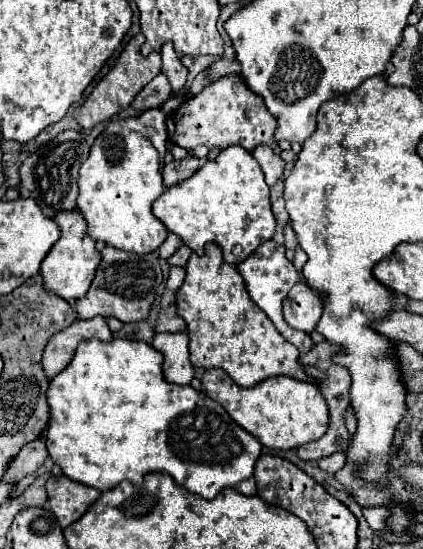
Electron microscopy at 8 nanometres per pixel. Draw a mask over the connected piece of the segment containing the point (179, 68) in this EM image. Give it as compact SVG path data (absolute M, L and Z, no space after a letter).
M164 43L162 49L160 49L160 55L162 55L162 73L168 77L168 81L172 85L172 91L182 93L184 85L186 85L188 69L180 63L178 55L172 49L172 43Z

